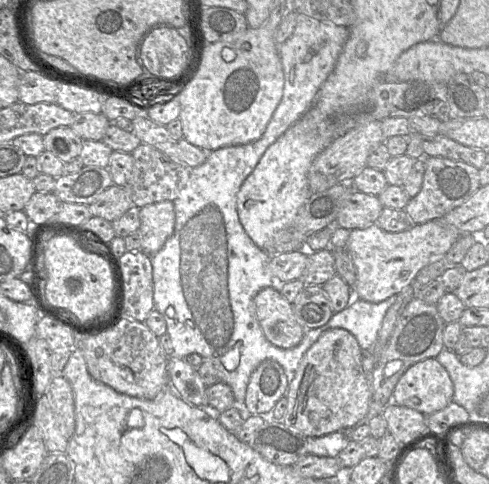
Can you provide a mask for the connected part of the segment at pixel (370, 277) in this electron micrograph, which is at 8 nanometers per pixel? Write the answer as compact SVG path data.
M442 218L414 224L407 230L390 233L377 224L350 231L346 251L357 271L354 298L379 303L410 285L419 271L435 258L444 256L462 234Z

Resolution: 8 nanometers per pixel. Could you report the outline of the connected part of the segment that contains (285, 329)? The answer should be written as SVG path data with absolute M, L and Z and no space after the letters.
M271 287L254 297L255 312L265 337L275 346L289 349L298 345L305 330L295 318L292 303Z

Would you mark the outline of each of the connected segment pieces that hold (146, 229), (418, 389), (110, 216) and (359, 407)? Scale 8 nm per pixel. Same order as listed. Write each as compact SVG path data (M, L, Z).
M161 201L140 208L141 251L152 256L172 236L175 228L175 209L172 201Z
M436 358L411 365L395 385L392 402L430 415L453 401L454 386L449 373Z
M112 185L89 205L89 209L94 217L114 221L133 206L126 188Z
M329 329L323 332L306 351L286 392L287 409L283 423L309 437L319 437L345 430L357 424L369 410L372 390L364 370L364 352L357 339L347 330Z

